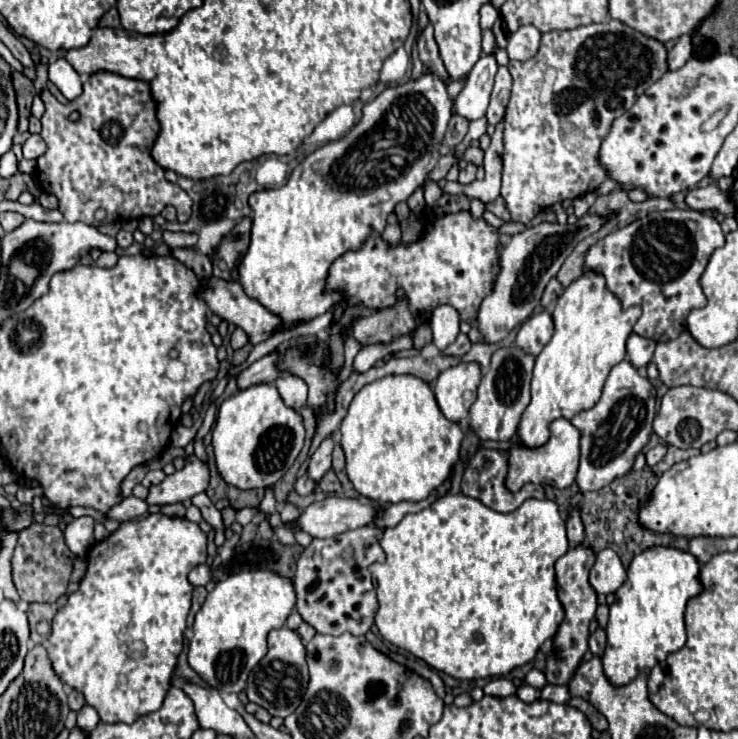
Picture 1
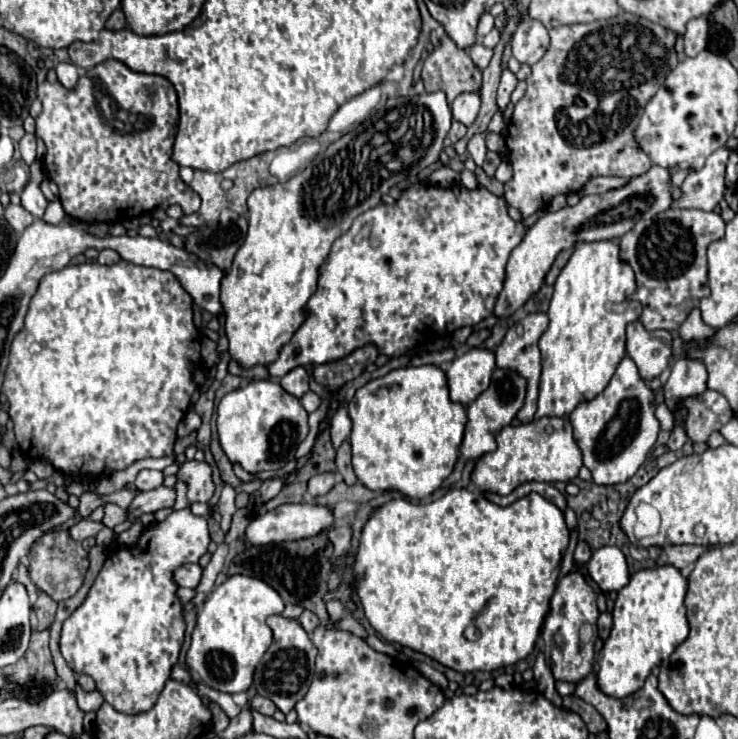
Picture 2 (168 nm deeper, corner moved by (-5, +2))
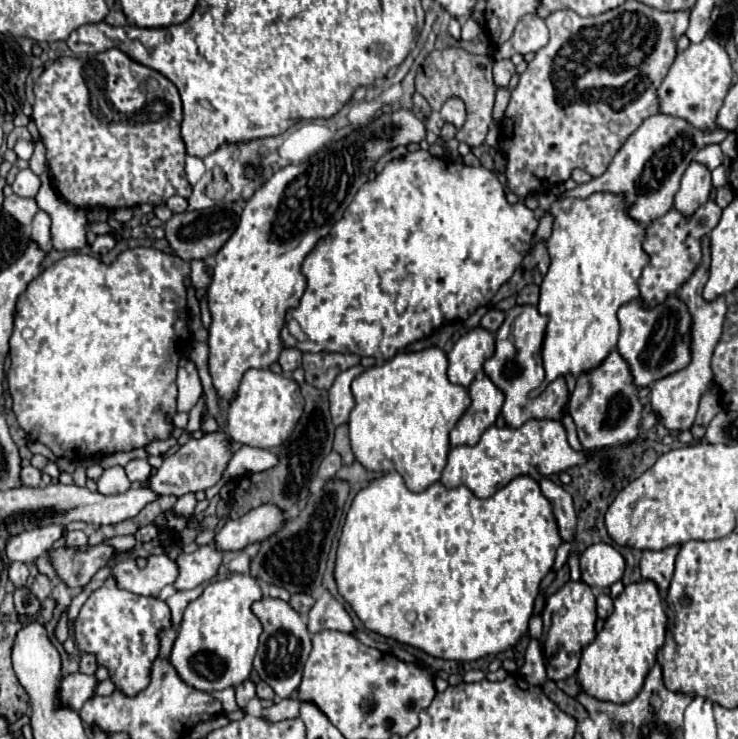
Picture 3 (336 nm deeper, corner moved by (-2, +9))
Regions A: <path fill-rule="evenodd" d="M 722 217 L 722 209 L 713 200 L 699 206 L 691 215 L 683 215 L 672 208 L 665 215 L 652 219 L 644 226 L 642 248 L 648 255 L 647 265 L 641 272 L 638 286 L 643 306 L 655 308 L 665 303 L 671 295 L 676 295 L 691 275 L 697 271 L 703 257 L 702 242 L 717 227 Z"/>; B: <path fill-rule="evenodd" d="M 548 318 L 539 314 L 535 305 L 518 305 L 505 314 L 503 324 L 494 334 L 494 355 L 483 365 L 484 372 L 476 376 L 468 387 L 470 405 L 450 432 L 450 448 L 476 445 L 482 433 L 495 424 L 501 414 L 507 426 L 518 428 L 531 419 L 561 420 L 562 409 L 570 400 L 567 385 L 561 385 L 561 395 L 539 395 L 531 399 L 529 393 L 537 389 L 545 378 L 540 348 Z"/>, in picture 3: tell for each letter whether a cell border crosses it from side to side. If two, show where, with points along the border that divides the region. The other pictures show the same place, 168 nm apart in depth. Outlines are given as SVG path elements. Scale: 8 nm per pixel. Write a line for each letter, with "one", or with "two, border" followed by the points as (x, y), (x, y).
A: one
B: two, border (483, 373), (504, 395), (504, 402), (500, 413)

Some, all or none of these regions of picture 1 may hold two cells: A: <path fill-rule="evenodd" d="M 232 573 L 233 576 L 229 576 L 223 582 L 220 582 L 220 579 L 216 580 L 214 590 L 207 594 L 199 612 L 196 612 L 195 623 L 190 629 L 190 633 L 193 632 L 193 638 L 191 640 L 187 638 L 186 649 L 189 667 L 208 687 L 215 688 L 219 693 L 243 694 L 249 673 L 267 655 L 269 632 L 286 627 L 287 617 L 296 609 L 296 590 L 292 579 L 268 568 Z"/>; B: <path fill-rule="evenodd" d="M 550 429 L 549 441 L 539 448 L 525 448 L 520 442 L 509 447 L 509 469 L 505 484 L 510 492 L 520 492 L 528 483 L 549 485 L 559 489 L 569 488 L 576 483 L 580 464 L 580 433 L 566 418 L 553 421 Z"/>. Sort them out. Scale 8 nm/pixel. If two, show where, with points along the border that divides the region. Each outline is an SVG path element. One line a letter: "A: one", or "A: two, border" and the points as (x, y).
A: one
B: one

